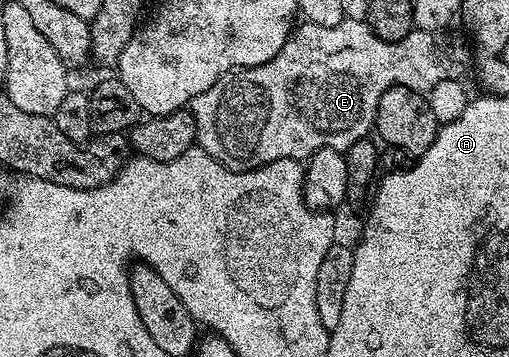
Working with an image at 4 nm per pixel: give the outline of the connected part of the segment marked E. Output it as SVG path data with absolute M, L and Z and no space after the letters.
M344 19L340 23L336 23L336 27L316 27L302 23L291 32L289 39L284 43L284 47L280 47L278 54L272 59L268 59L268 63L260 63L256 67L248 67L247 69L232 69L220 79L216 79L216 83L212 83L212 87L208 87L208 91L196 95L196 99L190 101L188 108L196 123L196 145L197 148L208 151L208 155L212 155L212 159L219 161L224 167L235 169L237 173L243 173L249 169L259 169L276 159L284 159L285 157L291 157L294 161L309 159L314 153L324 148L345 151L352 147L352 143L367 140L371 136L370 133L374 129L374 116L380 103L380 95L384 95L384 91L397 85L403 85L415 91L429 91L436 83L441 83L444 80L459 80L463 76L461 73L466 68L469 70L471 65L472 49L467 38L465 41L464 38L457 37L454 31L440 33L415 31L399 41L385 41L377 37L362 19L358 19L358 21Z

